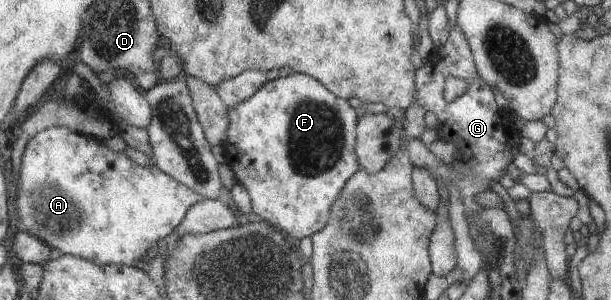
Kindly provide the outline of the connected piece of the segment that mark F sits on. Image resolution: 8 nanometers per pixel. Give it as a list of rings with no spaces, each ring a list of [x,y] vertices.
[[[301,72],[267,81],[260,89],[257,89],[257,92],[253,93],[253,96],[241,101],[239,104],[233,105],[225,111],[224,115],[228,119],[225,137],[225,152],[227,152],[226,163],[231,166],[237,184],[240,183],[243,185],[249,193],[253,212],[257,216],[261,216],[263,221],[267,221],[279,230],[285,230],[289,236],[293,236],[297,240],[301,240],[305,236],[311,236],[319,232],[322,228],[325,228],[331,205],[338,199],[345,183],[360,169],[360,162],[355,152],[356,124],[358,118],[355,109],[349,105],[349,101],[335,96],[318,80]]]

